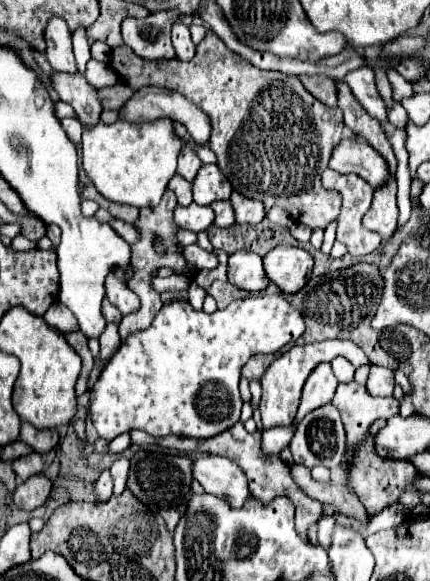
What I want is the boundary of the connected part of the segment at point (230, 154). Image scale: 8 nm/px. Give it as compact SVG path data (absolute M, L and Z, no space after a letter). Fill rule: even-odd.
M212 31L196 46L196 56L191 61L145 61L139 59L127 45L115 47L111 51L111 69L121 75L121 81L127 83L133 91L155 85L171 89L187 97L199 109L203 109L213 123L211 133L211 151L217 155L217 165L223 175L229 179L235 191L249 199L257 199L269 211L273 205L283 207L295 221L311 229L325 229L331 221L337 219L341 209L341 197L335 191L327 191L321 185L321 173L327 169L333 147L341 141L343 135L343 113L339 107L327 107L319 103L297 77L283 75L279 71L261 71L255 65L247 63L235 55L225 43Z

